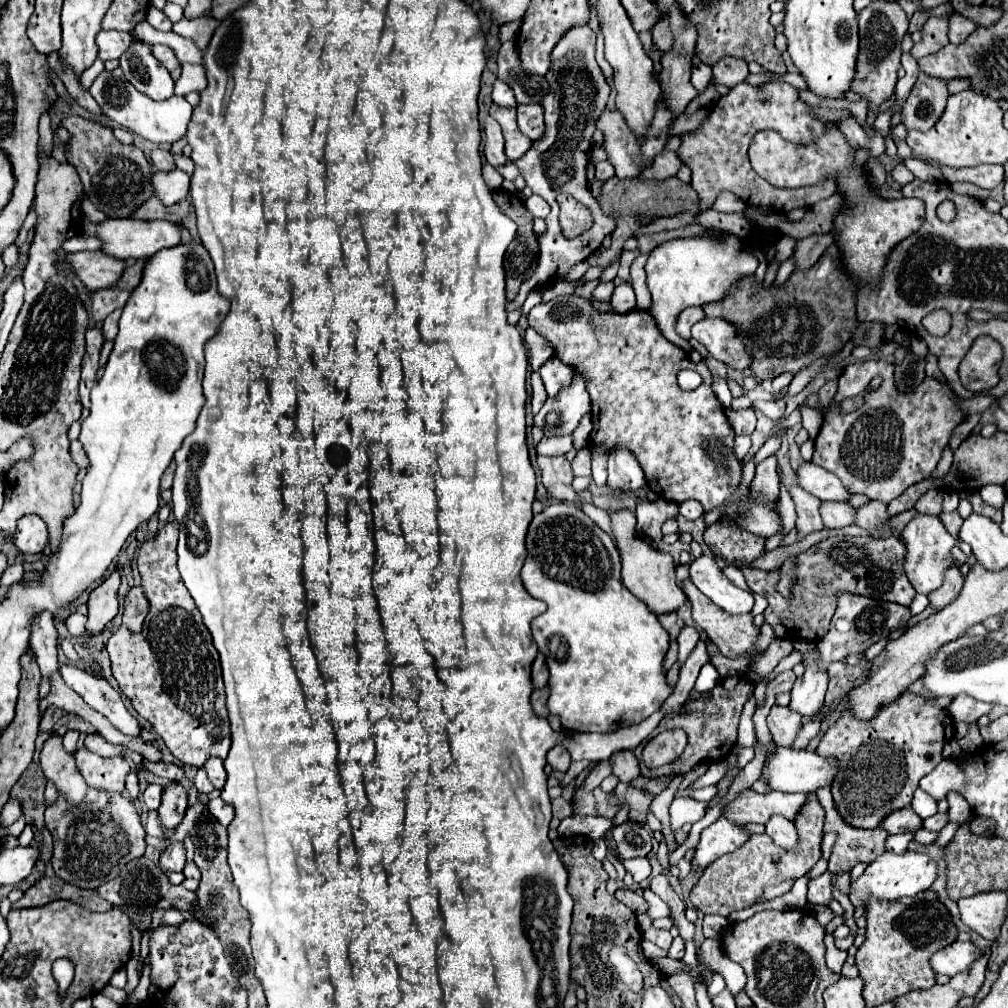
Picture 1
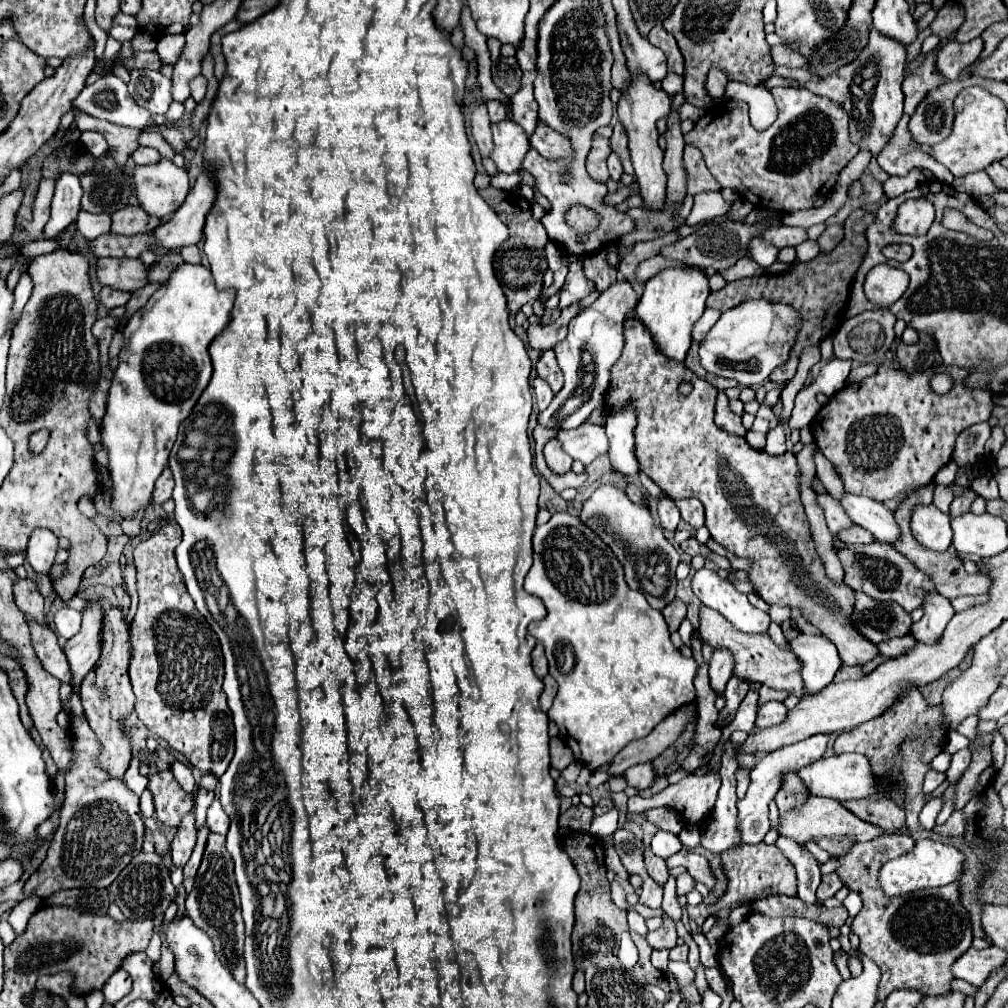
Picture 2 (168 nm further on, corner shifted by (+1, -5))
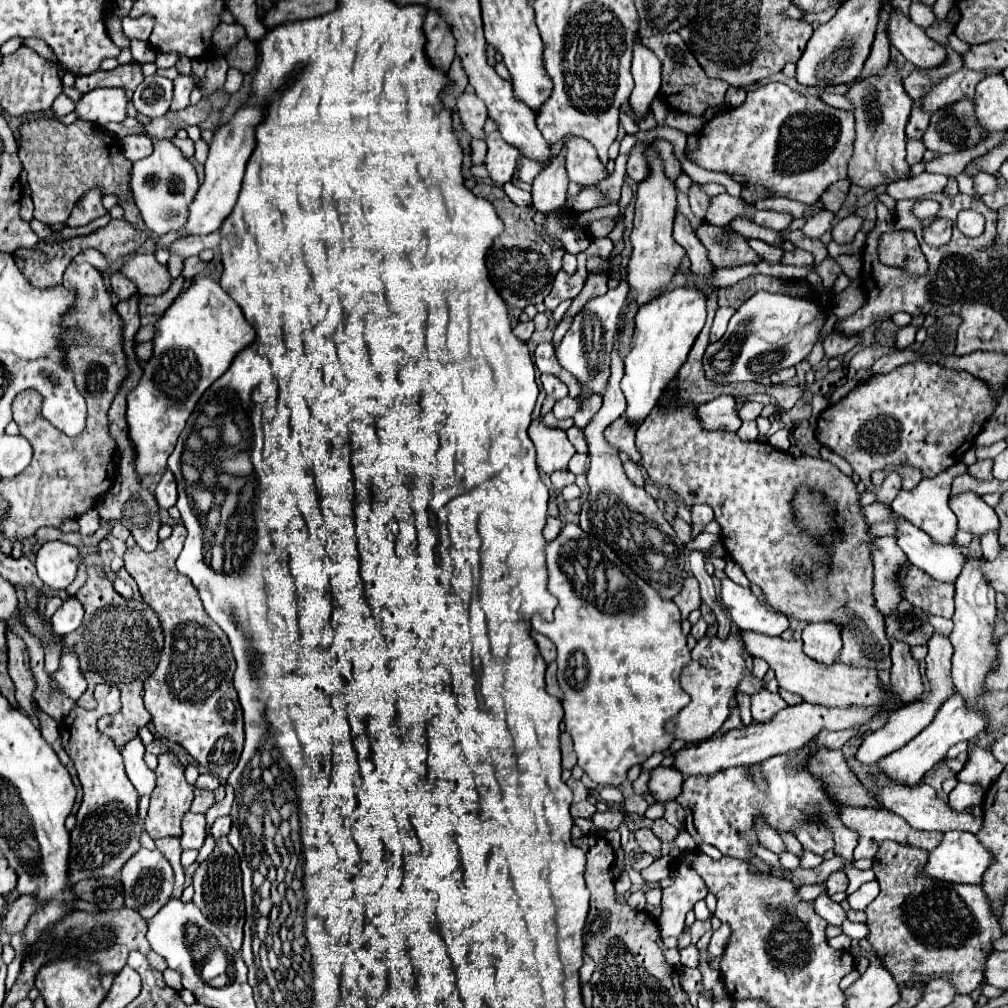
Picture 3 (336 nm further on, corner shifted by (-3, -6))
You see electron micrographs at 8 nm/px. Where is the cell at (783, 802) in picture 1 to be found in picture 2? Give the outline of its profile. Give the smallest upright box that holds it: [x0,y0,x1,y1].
[779,795,885,855]

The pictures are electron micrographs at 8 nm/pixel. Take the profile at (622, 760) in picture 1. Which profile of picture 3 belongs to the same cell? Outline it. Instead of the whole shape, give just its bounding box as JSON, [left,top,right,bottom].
[649,766,683,802]

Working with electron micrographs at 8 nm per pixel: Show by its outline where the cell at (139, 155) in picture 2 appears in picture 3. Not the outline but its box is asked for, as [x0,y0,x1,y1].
[121,134,153,162]

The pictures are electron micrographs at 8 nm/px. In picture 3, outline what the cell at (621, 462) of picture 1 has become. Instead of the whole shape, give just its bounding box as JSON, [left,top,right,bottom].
[621,288,705,426]

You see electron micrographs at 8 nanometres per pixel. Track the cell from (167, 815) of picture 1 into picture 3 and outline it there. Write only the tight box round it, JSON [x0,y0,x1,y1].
[145,750,193,840]

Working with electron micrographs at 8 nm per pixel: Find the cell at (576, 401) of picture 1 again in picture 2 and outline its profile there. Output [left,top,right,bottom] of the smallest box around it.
[539,281,637,429]

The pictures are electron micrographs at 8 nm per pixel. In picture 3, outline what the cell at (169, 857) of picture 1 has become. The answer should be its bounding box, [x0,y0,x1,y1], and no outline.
[181,812,207,850]

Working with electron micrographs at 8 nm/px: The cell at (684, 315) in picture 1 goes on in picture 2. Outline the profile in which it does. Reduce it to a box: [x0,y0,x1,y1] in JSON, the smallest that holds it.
[691,309,721,341]

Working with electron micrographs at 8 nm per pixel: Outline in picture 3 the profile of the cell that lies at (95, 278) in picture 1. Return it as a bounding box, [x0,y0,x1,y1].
[121,254,173,296]

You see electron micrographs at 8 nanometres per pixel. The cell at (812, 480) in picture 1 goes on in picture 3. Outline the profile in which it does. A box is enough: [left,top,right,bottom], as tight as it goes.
[897,518,965,584]

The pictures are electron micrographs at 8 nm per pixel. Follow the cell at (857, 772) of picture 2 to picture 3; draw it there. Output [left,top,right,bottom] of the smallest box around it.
[879,782,983,834]

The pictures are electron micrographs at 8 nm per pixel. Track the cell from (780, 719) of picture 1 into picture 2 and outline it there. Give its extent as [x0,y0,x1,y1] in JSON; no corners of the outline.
[755,701,787,729]

